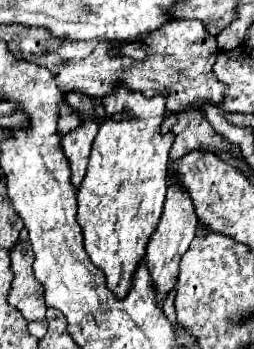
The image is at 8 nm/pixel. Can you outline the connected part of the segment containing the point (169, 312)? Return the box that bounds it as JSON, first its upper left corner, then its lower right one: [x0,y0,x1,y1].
[162,286,176,322]

